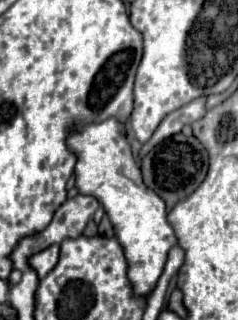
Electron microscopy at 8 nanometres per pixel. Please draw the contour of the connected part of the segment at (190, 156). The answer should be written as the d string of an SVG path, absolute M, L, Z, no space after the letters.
M174 134L164 142L160 142L142 158L144 182L166 202L168 212L176 206L176 202L190 196L198 188L198 184L202 184L202 180L206 178L206 172L208 172L206 148L194 136Z

